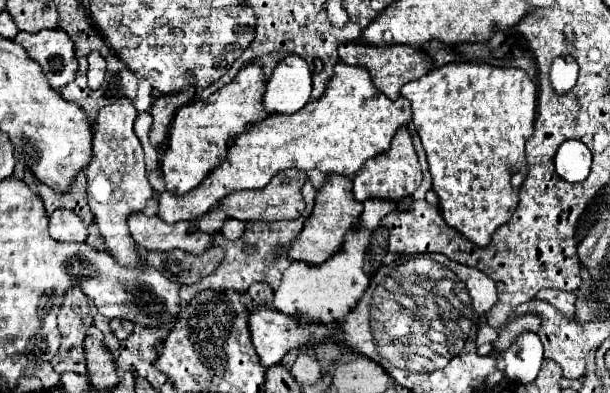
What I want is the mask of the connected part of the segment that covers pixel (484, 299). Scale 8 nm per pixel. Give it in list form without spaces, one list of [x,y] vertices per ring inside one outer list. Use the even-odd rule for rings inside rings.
[[[435,254],[435,260],[441,262],[443,266],[447,266],[449,270],[453,270],[459,280],[465,282],[465,288],[471,296],[471,302],[473,302],[473,310],[475,314],[485,314],[495,302],[497,302],[497,290],[495,290],[495,282],[483,274],[481,270],[477,268],[471,268],[471,266],[463,266],[463,264],[457,264],[449,258],[445,258],[443,254]]]

